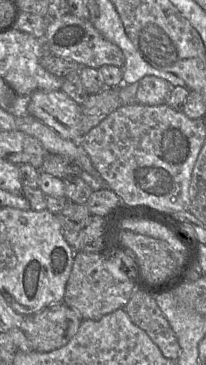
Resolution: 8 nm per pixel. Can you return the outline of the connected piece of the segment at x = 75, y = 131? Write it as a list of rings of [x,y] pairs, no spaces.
[[[61,90],[34,92],[28,113],[65,139],[79,141],[82,138],[81,105]]]

